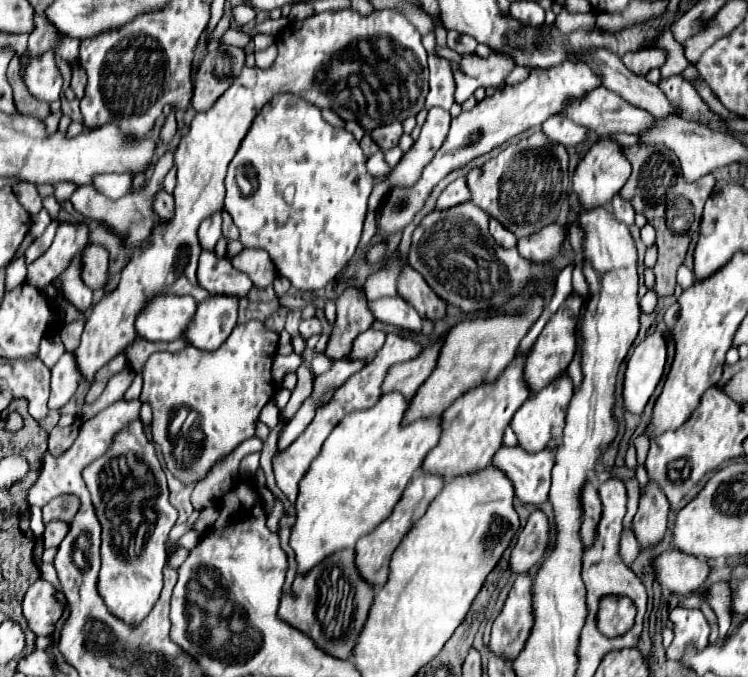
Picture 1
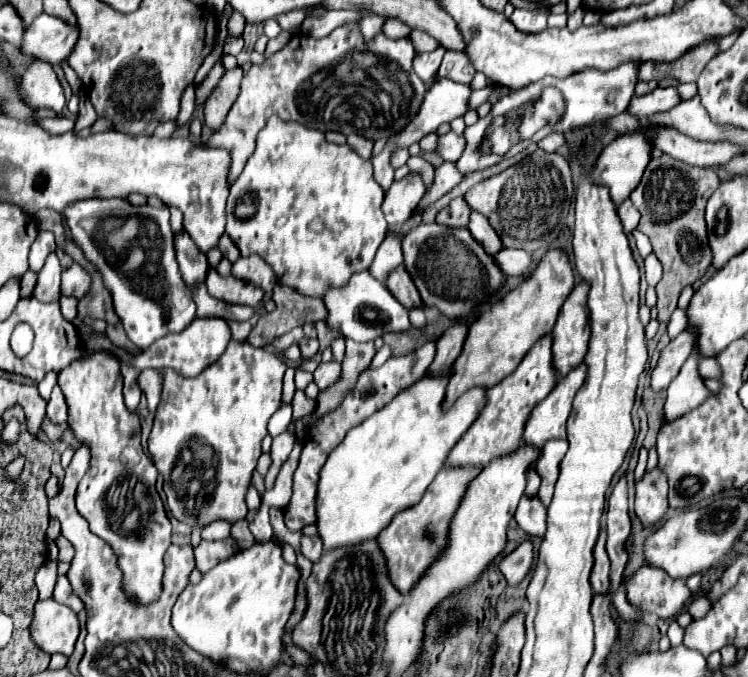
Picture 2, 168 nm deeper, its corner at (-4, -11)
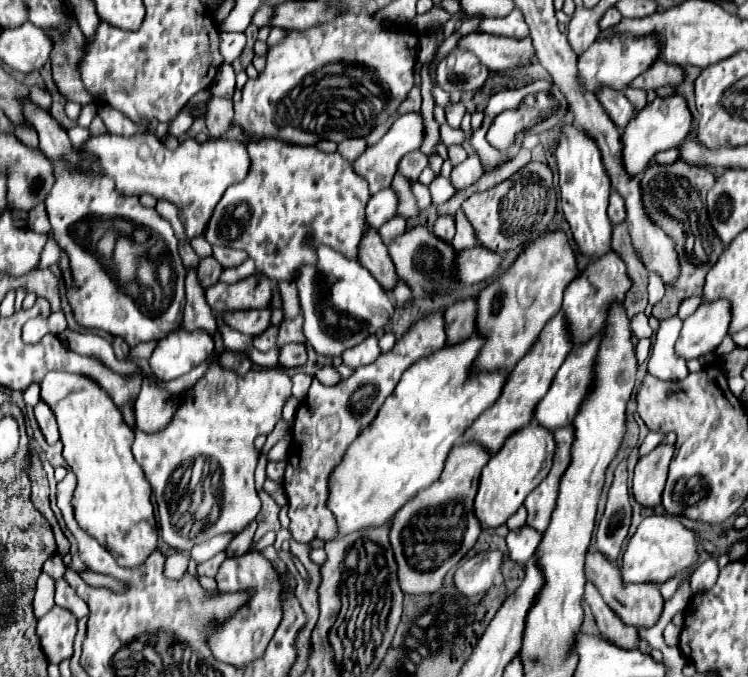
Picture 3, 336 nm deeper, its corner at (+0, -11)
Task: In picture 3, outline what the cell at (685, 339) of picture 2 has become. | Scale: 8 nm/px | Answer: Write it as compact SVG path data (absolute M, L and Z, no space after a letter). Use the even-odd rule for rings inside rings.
M727 300L703 302L695 314L683 322L681 336L675 344L677 356L691 360L715 350L727 334L731 310Z

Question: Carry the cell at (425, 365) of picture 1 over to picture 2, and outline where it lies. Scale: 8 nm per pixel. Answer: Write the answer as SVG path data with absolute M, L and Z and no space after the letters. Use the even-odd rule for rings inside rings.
M453 324L451 328L447 328L439 338L437 338L437 356L429 368L431 374L443 372L443 368L453 366L453 362L459 358L463 344L467 338L467 324Z

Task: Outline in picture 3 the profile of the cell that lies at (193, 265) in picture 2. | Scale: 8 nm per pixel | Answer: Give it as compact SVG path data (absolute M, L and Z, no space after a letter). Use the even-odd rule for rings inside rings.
M187 270L185 276L186 303L183 312L183 328L187 331L204 329L209 334L215 334L217 322L209 304L205 304L203 290L197 280L197 270Z

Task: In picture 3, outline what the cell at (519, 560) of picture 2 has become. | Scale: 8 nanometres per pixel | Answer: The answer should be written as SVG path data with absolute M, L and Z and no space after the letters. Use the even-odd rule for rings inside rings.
M499 550L479 552L465 560L455 572L455 588L463 596L477 596L491 588L495 576L503 568L503 554Z

